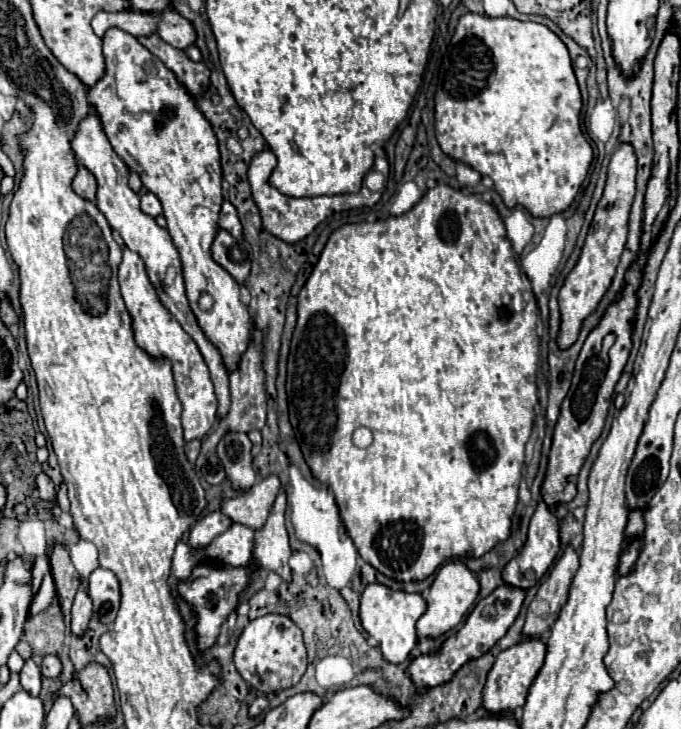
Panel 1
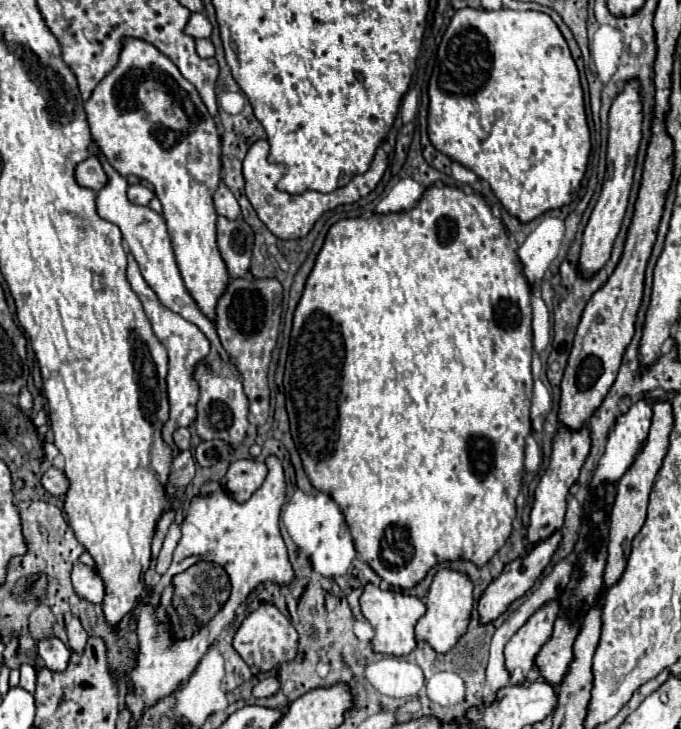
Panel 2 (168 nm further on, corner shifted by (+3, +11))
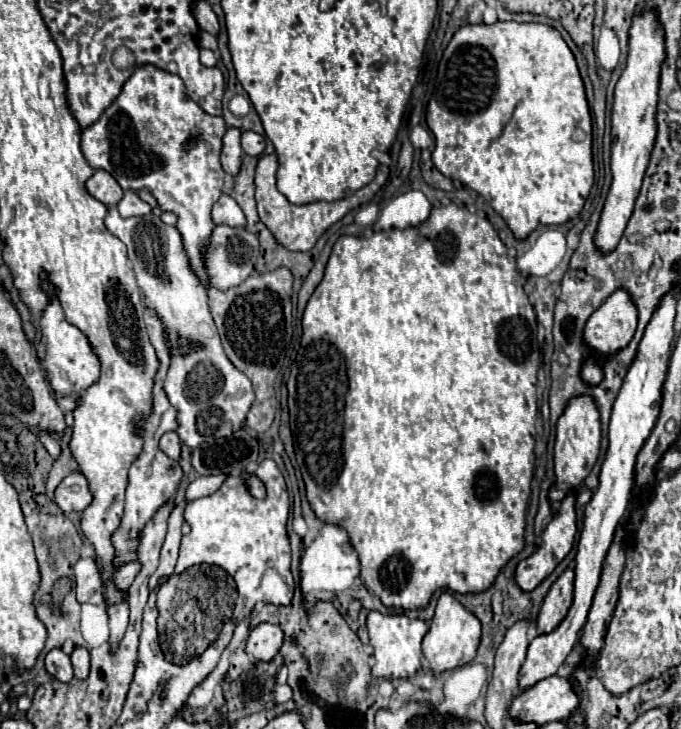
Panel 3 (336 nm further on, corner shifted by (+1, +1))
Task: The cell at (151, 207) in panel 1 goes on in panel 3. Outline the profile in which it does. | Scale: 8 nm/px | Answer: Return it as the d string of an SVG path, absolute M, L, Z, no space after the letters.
M125 191L117 209L119 209L121 217L139 217L139 215L151 213L151 207L145 201L141 201L135 191Z

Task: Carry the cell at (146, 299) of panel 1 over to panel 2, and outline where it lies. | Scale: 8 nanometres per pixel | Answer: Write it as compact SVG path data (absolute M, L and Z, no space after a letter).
M129 255L129 267L127 267L127 279L133 287L133 291L139 295L143 307L145 307L145 315L151 321L153 333L155 337L165 345L167 353L169 353L169 373L167 373L167 397L169 397L169 421L163 425L161 429L161 437L163 441L167 441L167 445L171 445L171 455L175 457L179 453L177 447L173 447L173 437L171 433L177 427L189 427L195 421L195 405L199 399L199 387L193 379L193 371L197 367L197 361L201 361L207 353L209 353L209 339L201 333L201 329L197 325L191 325L191 321L179 317L177 313L173 313L171 309L167 309L165 305L159 303L159 299L155 297L155 291L143 281L143 275L139 273L137 261Z

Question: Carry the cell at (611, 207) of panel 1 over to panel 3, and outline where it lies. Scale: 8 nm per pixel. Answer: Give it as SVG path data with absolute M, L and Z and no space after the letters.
M653 11L641 13L633 17L633 25L629 31L629 59L623 69L623 75L615 87L615 103L611 111L611 189L605 201L605 207L601 211L601 219L593 237L595 249L603 255L611 253L633 213L635 199L641 189L641 179L645 175L649 155L655 143L657 123L655 123L655 107L657 107L657 91L659 91L659 71L661 63L665 59L663 49L663 29L657 23L657 15Z

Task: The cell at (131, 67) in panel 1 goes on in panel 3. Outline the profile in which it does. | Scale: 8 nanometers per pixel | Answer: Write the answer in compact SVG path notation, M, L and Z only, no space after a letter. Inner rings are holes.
M155 65L139 67L101 117L81 131L81 151L93 169L109 171L123 191L145 189L153 193L163 211L177 215L175 227L183 237L189 267L205 289L211 287L205 261L215 227L211 207L223 189L225 173L219 163L219 153L225 131L223 117L207 115L187 97L179 75ZM147 93L157 97L153 107L145 103Z

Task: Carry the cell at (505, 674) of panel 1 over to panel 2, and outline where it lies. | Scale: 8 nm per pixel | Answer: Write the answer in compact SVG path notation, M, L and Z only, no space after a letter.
M559 599L547 601L539 611L535 611L529 621L519 629L507 643L505 647L505 665L509 671L515 667L521 667L523 673L531 671L535 653L539 653L541 645L551 637L553 633L553 623L559 615Z

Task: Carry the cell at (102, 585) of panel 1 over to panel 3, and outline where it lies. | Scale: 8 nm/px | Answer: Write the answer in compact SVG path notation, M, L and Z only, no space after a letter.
M79 559L75 565L75 591L79 603L101 605L105 603L105 585L95 559Z

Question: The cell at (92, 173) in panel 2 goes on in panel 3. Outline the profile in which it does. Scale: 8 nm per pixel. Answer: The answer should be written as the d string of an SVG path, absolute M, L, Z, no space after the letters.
M97 169L87 179L87 191L107 207L115 207L123 197L123 189L119 187L119 183L103 169Z

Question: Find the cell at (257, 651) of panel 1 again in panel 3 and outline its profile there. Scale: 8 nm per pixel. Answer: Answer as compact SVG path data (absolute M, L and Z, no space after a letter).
M259 623L257 627L251 629L245 653L255 659L255 663L271 663L275 655L281 651L283 645L283 631L281 627L273 623Z

